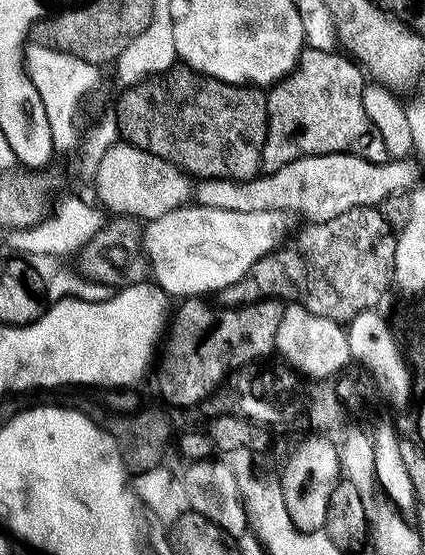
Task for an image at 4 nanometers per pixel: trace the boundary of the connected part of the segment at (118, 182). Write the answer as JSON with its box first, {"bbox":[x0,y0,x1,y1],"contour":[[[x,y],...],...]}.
{"bbox":[91,142,191,222],"contour":[[[124,142],[113,144],[103,154],[103,158],[99,158],[91,180],[101,195],[99,204],[102,209],[113,214],[131,216],[141,222],[154,220],[171,210],[188,205],[191,200],[191,180],[186,173],[155,154],[136,152],[132,144]]]}

